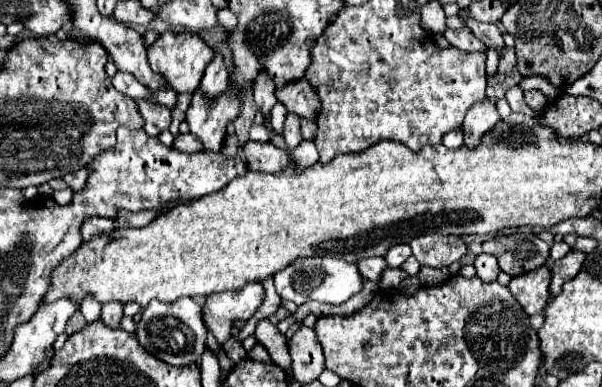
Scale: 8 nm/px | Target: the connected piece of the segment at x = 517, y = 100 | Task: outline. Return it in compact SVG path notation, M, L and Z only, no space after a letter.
M519 85L509 87L505 97L507 97L507 101L509 101L509 105L511 105L513 111L519 111L519 113L527 113L527 115L531 115L531 109L525 105L525 101L523 101L523 89L521 89Z

